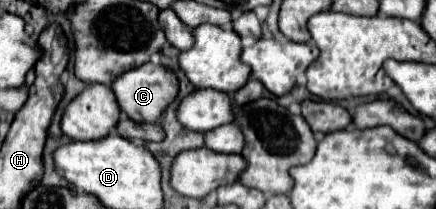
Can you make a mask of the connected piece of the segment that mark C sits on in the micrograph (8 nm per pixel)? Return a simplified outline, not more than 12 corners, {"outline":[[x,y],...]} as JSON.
{"outline":[[152,62],[110,84],[134,122],[156,122],[176,98],[176,76]]}

